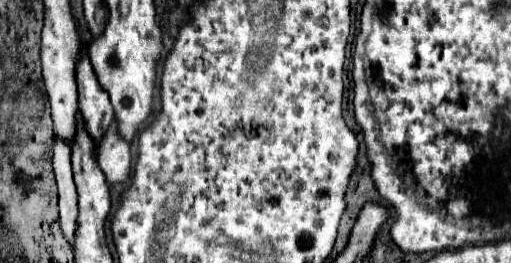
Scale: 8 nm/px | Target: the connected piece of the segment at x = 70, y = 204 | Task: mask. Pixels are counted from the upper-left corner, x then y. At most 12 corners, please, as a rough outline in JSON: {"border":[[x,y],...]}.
{"border":[[54,139],[54,173],[60,191],[60,229],[76,241],[78,193],[70,147]]}

